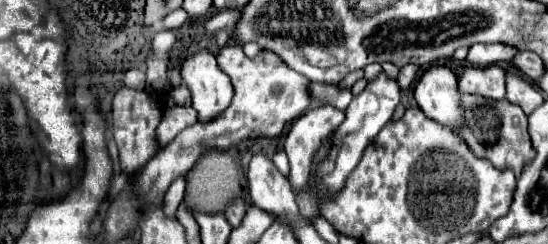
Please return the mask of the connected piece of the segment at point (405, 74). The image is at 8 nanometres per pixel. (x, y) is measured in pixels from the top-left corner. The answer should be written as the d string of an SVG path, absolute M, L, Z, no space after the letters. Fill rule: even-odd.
M407 64L406 66L400 69L399 74L397 76L397 81L402 90L407 89L411 85L412 81L414 80L414 77L416 76L417 71L418 66L413 64Z

